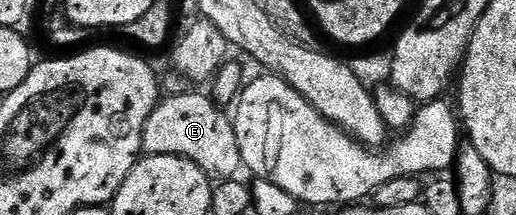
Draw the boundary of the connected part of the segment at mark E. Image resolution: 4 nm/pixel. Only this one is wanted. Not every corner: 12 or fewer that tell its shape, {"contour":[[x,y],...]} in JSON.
{"contour":[[208,94],[165,95],[144,152],[239,177],[233,117]]}

